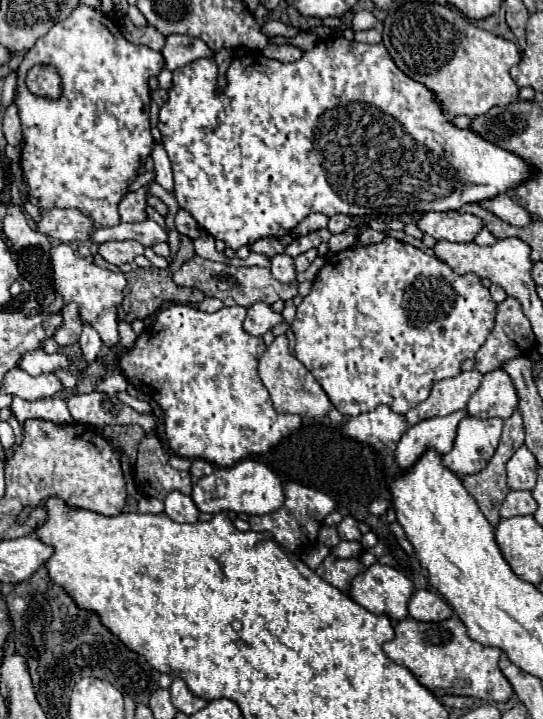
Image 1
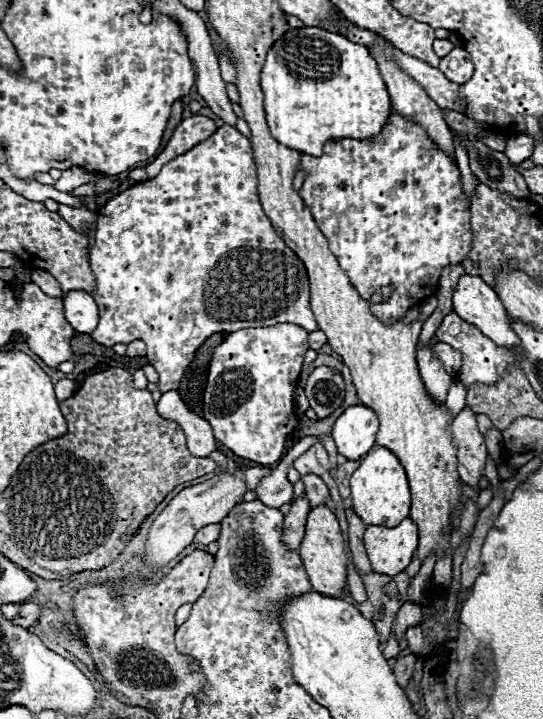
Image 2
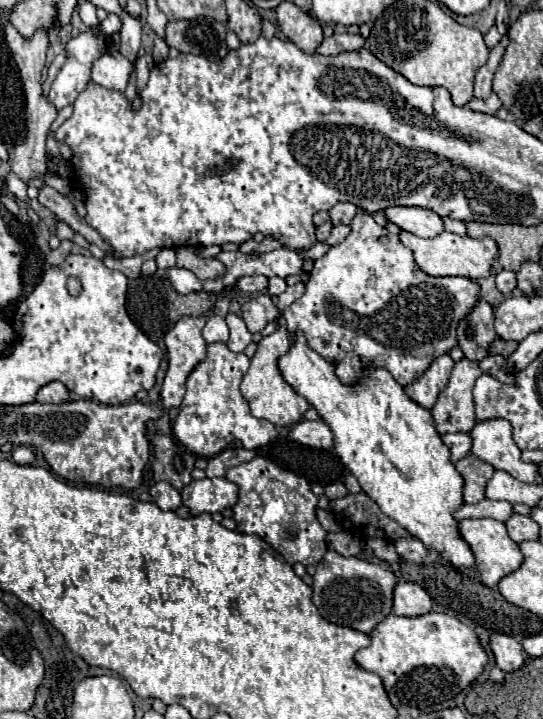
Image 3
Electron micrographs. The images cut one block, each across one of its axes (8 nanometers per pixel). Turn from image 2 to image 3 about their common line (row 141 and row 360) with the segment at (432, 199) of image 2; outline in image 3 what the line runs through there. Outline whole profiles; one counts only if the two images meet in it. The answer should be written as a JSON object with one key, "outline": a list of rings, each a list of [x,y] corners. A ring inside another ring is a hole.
{"outline":[[[360,210],[350,222],[350,236],[314,262],[306,292],[284,310],[284,318],[288,332],[304,332],[310,348],[334,362],[336,376],[344,384],[356,382],[364,366],[380,366],[386,368],[398,384],[406,386],[420,376],[436,356],[448,354],[456,346],[458,322],[472,310],[478,294],[480,288],[470,278],[434,278],[420,272],[412,252],[400,244],[398,236],[378,226],[368,212]],[[382,236],[386,236],[388,242],[380,242]]]}

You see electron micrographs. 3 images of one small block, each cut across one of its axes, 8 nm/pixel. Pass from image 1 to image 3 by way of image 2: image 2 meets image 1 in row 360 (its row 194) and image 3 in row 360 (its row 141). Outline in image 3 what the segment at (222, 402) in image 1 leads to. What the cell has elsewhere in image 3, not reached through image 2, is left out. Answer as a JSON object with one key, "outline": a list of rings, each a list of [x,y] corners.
{"outline":[[[208,344],[206,360],[188,376],[186,396],[174,422],[174,436],[196,456],[216,456],[234,440],[240,440],[244,448],[256,450],[278,438],[276,426],[268,420],[254,418],[248,402],[240,394],[240,382],[248,372],[248,366],[250,360],[242,352],[234,354],[226,344]]]}

